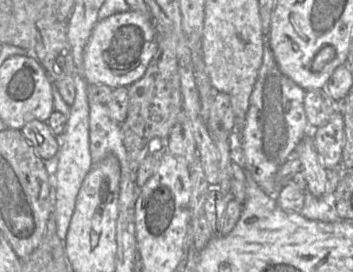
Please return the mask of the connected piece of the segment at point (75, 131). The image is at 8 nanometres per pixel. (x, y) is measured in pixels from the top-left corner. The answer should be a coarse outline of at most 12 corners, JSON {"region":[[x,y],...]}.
{"region":[[73,76],[68,106],[52,82],[53,108],[67,122],[48,163],[55,220],[64,242],[82,182],[93,167],[87,82]]}

